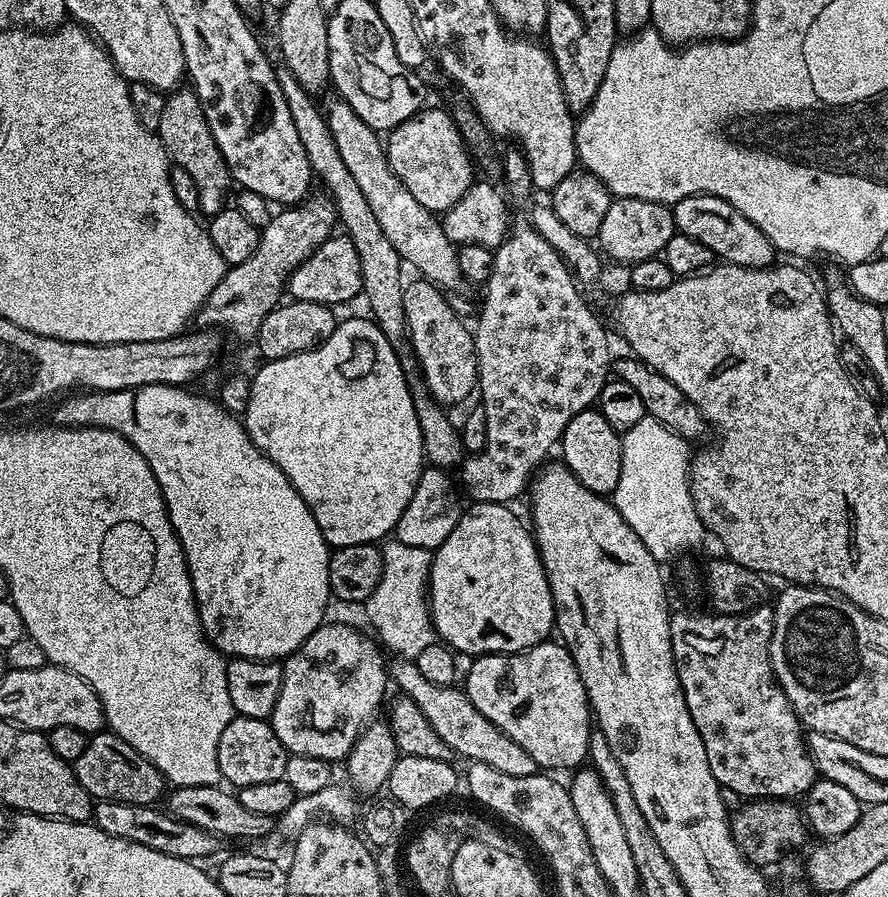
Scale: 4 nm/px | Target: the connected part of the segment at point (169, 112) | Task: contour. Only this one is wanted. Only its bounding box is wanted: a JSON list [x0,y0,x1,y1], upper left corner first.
[155,86,234,218]

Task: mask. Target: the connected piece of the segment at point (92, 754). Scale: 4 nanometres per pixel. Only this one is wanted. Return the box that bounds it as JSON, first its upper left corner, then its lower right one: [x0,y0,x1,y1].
[74,730,166,804]

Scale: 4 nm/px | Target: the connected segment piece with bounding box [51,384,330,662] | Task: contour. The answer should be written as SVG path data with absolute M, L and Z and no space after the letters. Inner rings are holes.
M151 384L117 392L88 390L83 394L70 394L53 410L51 423L58 428L105 428L126 438L135 446L138 454L146 458L150 470L154 470L154 478L158 478L158 486L164 495L172 529L180 539L180 545L188 563L188 573L194 590L196 609L200 615L200 624L204 627L204 637L228 658L283 661L292 653L297 652L306 642L306 638L310 638L310 634L314 634L314 630L325 623L324 611L328 608L328 600L330 601L330 578L328 577L330 546L325 542L324 532L318 526L318 522L314 522L314 514L310 506L306 506L302 494L294 490L290 478L282 474L280 467L266 453L258 450L258 446L254 446L254 442L244 430L243 423L233 413L227 412L223 404L215 399L207 400L206 397L199 396L196 392L188 391L192 390L174 384Z

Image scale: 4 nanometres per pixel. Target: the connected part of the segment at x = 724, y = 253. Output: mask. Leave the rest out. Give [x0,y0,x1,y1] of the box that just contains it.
[671,196,774,268]

